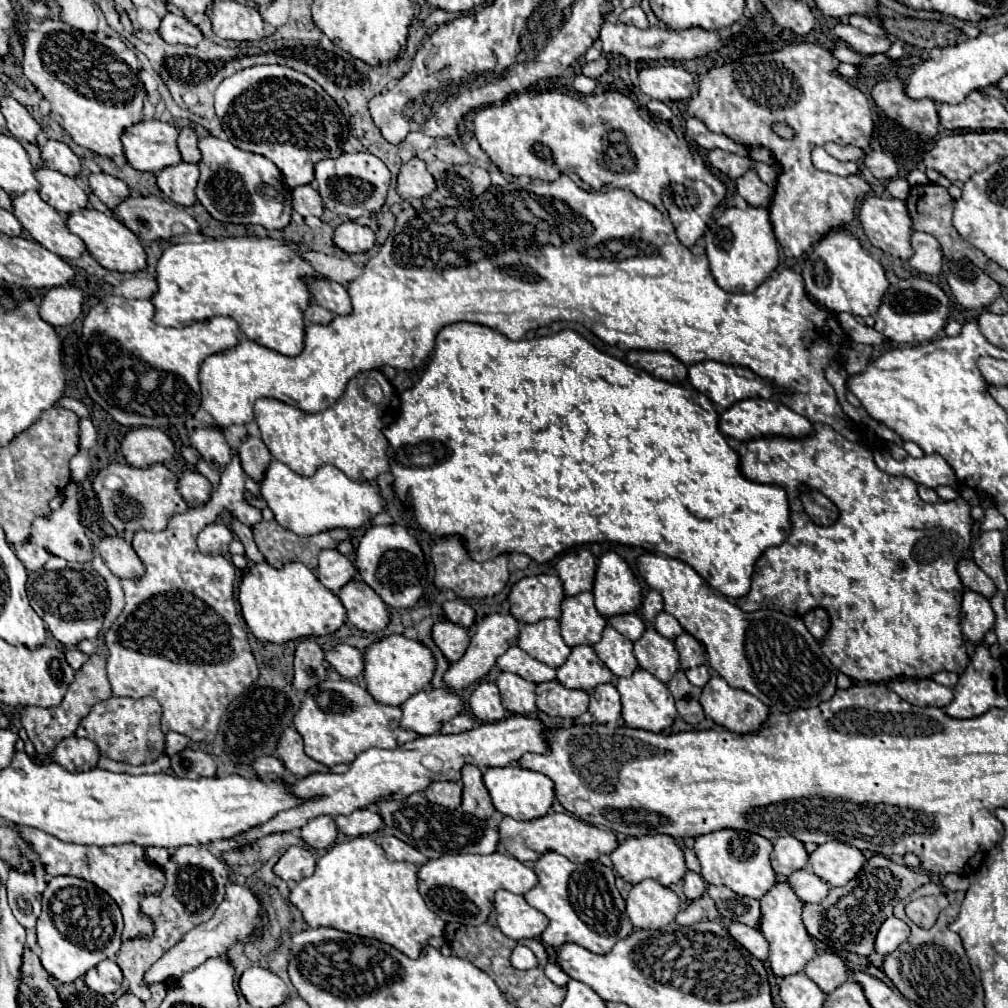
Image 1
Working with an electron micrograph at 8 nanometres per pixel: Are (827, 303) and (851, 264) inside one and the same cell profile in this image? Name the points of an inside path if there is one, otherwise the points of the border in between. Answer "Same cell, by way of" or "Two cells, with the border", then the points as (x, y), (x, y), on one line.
Same cell, by way of (839, 274), (854, 269)

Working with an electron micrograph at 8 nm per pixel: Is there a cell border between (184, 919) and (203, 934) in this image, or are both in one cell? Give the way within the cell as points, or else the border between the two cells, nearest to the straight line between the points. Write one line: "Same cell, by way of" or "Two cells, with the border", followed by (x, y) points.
Two cells, with the border (164, 954), (168, 949), (175, 947), (184, 938), (184, 935), (187, 935), (194, 927), (209, 921), (214, 916), (220, 903), (224, 900)

